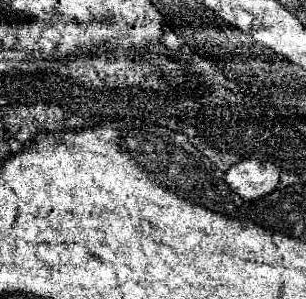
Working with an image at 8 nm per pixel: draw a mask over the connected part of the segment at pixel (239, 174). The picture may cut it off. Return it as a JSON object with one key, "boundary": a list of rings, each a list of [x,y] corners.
{"boundary":[[[247,158],[231,166],[225,174],[225,180],[231,184],[231,190],[249,202],[271,194],[279,184],[279,172],[279,166],[272,162]]]}

